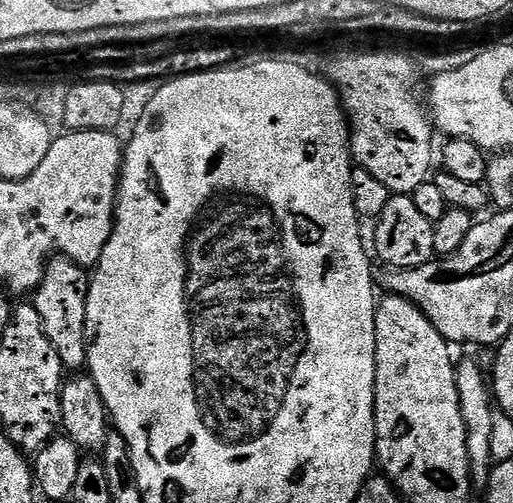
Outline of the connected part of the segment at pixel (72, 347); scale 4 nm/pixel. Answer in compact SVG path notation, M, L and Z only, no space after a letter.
M58 254L49 258L40 286L34 292L34 305L38 316L42 316L42 328L58 352L65 371L80 372L88 360L88 333L86 332L86 300L90 274L74 260Z

